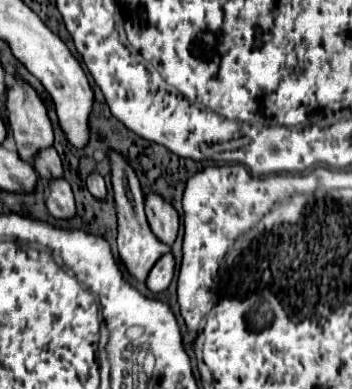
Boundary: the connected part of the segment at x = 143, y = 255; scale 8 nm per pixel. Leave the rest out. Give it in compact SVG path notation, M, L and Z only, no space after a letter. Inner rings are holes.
M111 152L111 184L113 184L113 194L115 194L115 206L117 206L117 218L119 218L119 234L117 234L117 248L119 248L119 258L125 264L127 272L137 280L137 282L145 282L147 274L151 272L153 264L167 254L171 248L157 242L147 218L145 218L145 210L143 210L143 192L137 180L137 174L133 172L133 168L129 166L129 162L117 154Z

